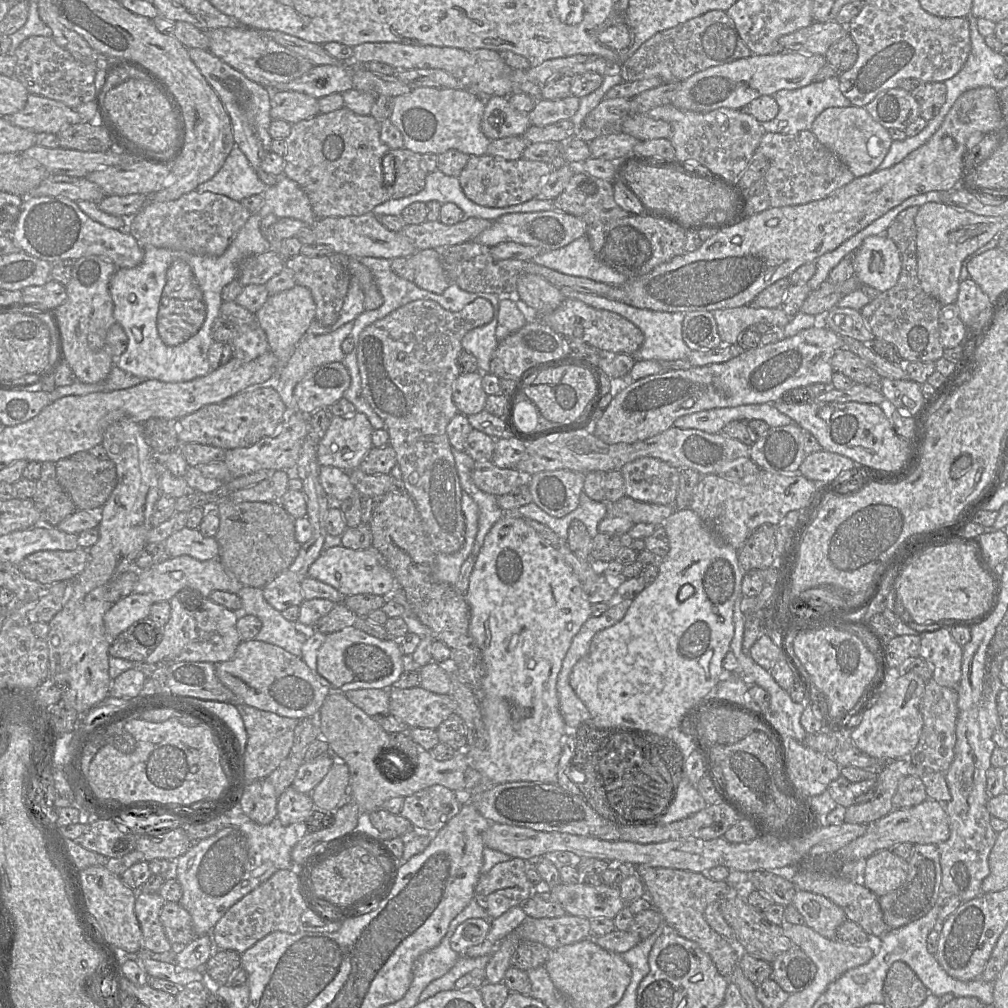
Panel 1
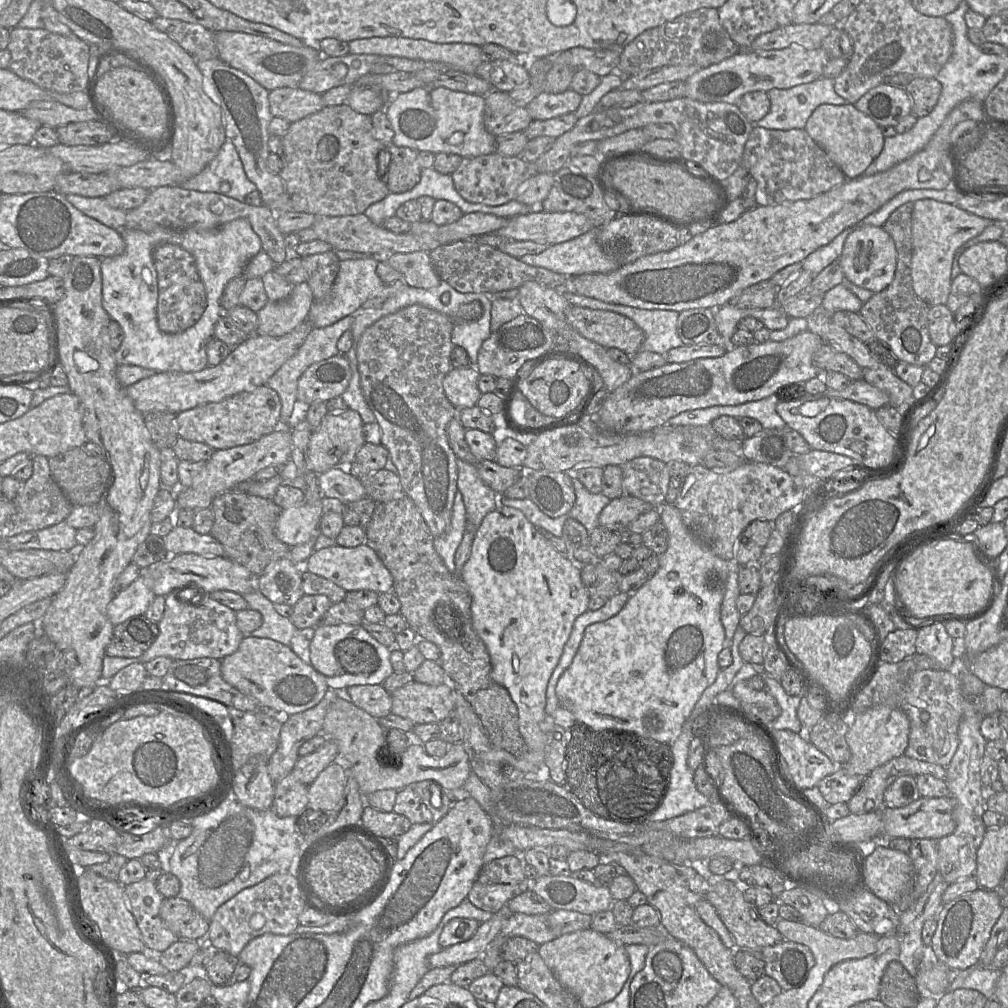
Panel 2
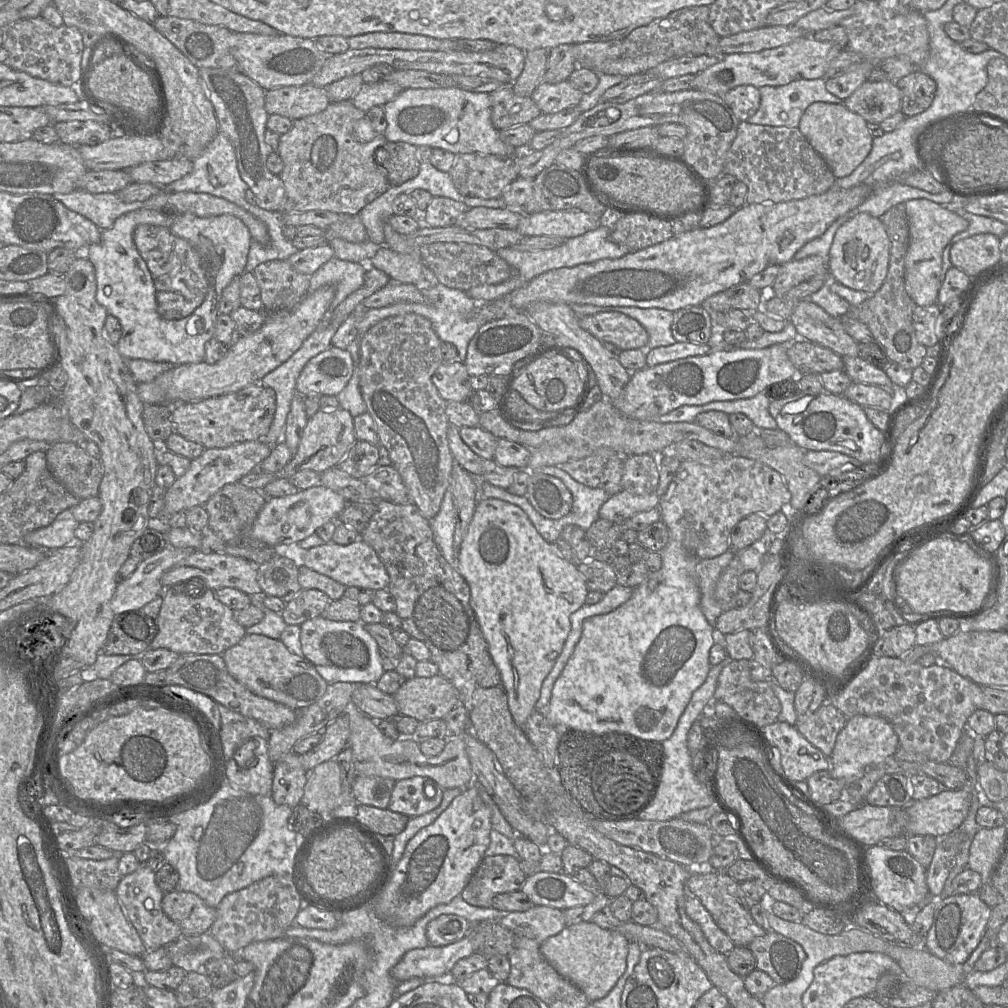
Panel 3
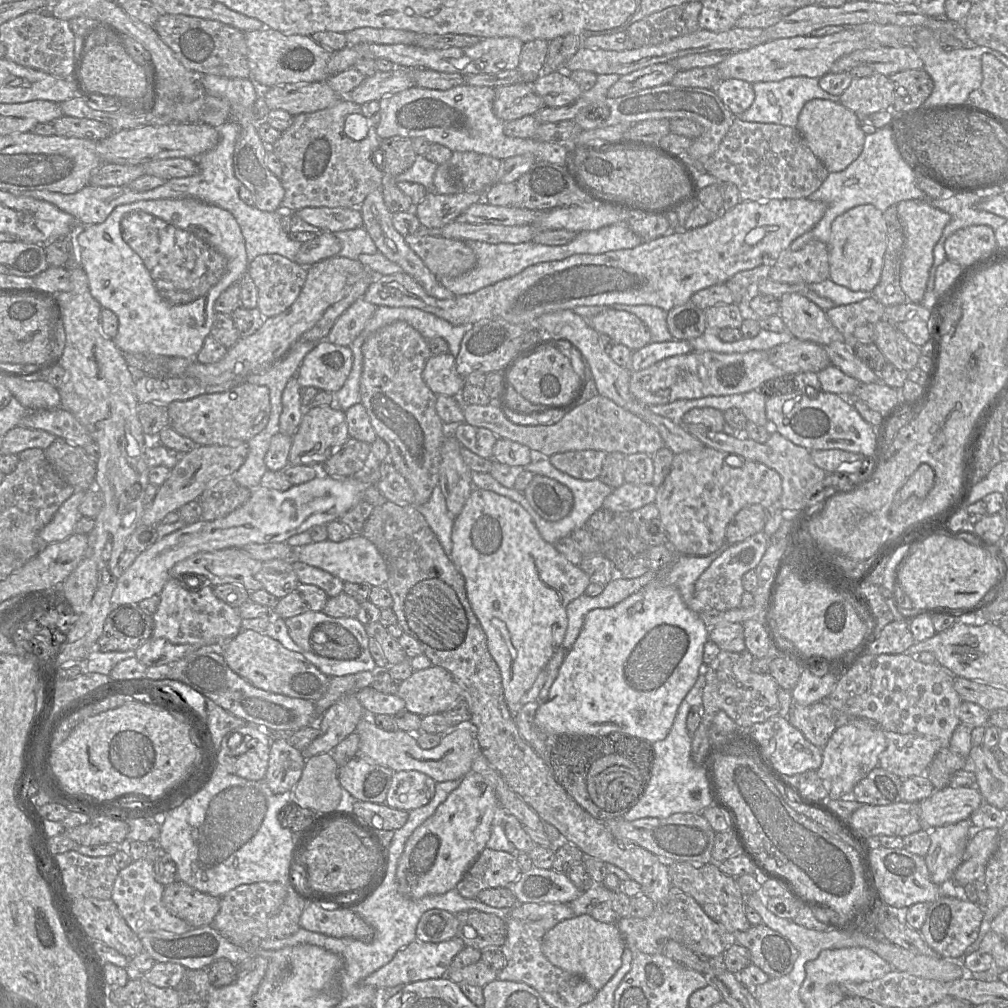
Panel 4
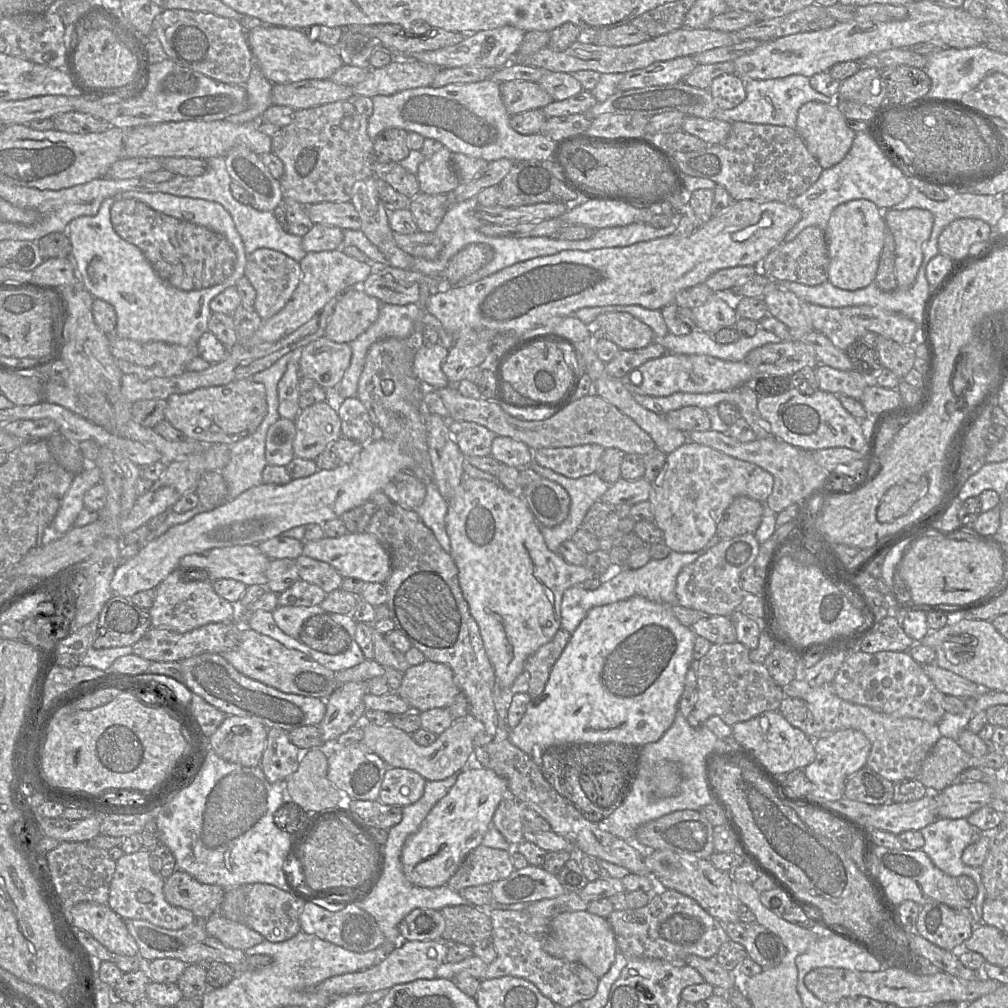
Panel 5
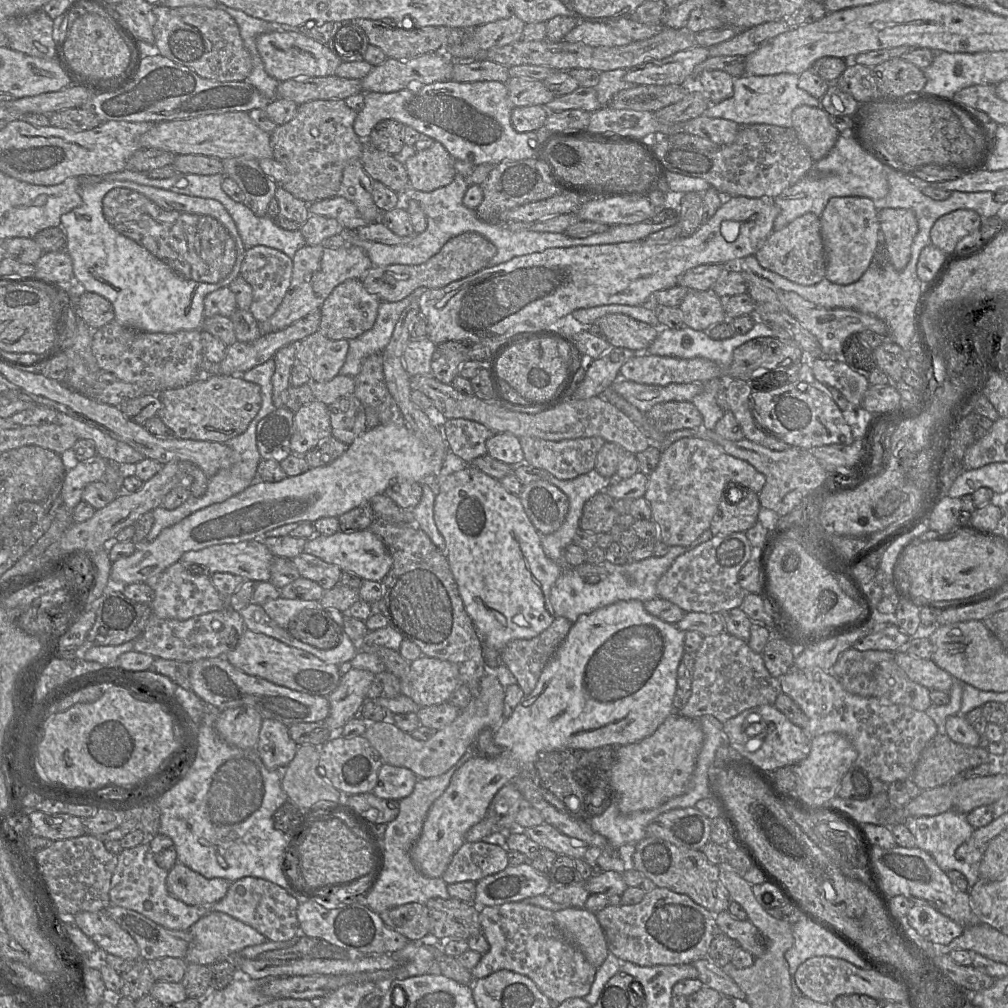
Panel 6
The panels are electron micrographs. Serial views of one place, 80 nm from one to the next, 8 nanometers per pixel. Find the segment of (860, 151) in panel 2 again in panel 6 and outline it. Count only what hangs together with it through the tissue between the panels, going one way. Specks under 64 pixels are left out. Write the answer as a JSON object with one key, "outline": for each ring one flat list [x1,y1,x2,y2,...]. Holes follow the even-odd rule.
{"outline":[[807,105,797,107,791,114,792,128,815,162,832,150,839,137,830,117,821,107]]}

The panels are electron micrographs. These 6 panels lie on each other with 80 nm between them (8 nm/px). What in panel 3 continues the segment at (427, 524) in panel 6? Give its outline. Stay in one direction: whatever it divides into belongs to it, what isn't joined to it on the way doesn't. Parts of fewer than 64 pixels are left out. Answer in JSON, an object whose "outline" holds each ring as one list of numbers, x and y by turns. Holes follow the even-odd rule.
{"outline":[[448,488,441,503,438,514,429,521,434,540,446,561,457,568,454,552,454,534,456,529,456,513,453,496]]}

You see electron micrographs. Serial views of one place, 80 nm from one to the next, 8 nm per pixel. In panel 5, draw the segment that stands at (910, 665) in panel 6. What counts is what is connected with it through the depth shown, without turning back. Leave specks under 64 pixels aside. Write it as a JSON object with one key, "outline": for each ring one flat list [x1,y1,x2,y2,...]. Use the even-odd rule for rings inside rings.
{"outline":[[936,662,923,666,935,687,944,695,952,695,962,699,977,699,990,692,987,687,943,669]]}

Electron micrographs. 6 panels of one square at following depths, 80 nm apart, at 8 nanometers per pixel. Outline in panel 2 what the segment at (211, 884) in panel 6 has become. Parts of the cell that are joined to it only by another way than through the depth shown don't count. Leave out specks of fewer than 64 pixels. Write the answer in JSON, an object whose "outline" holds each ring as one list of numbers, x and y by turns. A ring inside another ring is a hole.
{"outline":[[178,896,163,899,160,917,179,940,204,940,207,936,210,921]]}

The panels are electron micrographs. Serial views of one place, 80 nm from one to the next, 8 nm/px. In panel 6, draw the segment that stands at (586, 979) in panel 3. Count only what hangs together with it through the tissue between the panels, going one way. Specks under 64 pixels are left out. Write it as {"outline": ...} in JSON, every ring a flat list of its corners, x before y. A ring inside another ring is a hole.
{"outline":[[566,908,556,911,554,918,564,936,598,969,608,956,609,950,595,913,586,908]]}

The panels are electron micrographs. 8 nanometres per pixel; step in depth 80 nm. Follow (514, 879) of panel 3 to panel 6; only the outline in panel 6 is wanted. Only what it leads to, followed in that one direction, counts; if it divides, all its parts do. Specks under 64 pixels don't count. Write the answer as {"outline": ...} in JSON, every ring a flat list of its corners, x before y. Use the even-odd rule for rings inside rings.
{"outline":[[465,842,454,854,442,879,447,884,481,880,509,865,507,849,486,842]]}

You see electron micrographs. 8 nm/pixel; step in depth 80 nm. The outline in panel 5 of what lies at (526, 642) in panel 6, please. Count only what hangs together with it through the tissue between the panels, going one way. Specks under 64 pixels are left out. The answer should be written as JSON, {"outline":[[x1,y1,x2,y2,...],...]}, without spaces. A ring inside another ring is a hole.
{"outline":[[560,628,551,641,541,646,535,653,528,657,524,671,529,674,528,695,535,699,545,689,551,669,566,647,571,633]]}

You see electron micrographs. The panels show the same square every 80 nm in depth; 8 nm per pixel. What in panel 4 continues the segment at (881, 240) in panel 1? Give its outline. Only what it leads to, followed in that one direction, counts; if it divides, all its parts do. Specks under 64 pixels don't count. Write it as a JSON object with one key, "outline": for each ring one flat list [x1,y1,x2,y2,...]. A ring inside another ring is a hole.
{"outline":[[872,204,856,206,838,216,827,243,829,278,852,291,872,291,878,284,887,247,883,211]]}

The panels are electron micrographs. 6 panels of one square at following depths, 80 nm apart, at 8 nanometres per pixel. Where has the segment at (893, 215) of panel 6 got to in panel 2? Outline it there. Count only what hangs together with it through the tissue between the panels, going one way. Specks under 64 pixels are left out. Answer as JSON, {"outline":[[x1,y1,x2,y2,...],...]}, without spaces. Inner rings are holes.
{"outline":[[932,199,918,200,918,201,914,202,913,204,914,204,914,209,912,212,913,256,912,256,912,268,911,268,913,289,916,293,916,295,921,300,926,302,929,306,946,305,950,291,951,291,951,284,952,284,952,280,953,280,952,266,953,266,954,257,955,257,955,254,957,253,957,251,969,240,980,235,988,226,990,226,994,223,996,223,996,224,1007,224,1007,223,1001,223,1001,221,992,221,992,220,989,220,986,218,982,218,982,217,976,216,972,213,969,213,967,211,962,210,959,207,957,207,956,205,942,203,942,202,932,200]]}

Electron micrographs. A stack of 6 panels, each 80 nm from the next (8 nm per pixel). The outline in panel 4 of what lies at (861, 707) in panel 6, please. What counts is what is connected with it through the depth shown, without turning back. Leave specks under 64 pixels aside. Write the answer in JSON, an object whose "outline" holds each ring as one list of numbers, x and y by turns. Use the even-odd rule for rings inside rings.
{"outline":[[883,731,887,746,879,756,879,767,902,779,924,775,935,755,943,748,943,742,939,739]]}

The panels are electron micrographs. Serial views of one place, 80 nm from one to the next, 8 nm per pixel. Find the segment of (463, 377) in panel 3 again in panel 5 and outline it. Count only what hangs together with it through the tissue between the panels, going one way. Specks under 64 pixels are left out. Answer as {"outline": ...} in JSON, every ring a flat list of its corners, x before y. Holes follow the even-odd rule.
{"outline":[[438,343,431,346,423,345,417,349,413,372,415,376,430,390,438,390,450,386,447,376,442,371,449,351]]}

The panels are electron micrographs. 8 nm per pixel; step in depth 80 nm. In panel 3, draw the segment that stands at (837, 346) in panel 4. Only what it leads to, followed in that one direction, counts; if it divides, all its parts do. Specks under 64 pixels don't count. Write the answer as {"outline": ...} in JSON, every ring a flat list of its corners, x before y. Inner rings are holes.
{"outline":[[841,356,844,371,852,382,879,386,890,394,894,392,894,384,884,370,870,364,859,356]]}

